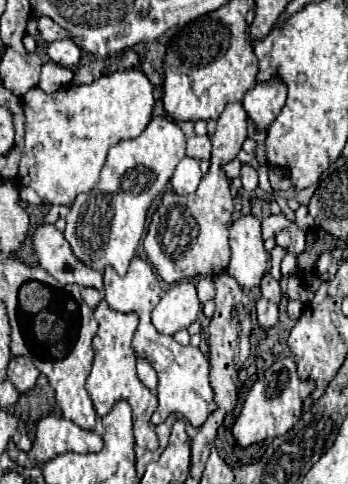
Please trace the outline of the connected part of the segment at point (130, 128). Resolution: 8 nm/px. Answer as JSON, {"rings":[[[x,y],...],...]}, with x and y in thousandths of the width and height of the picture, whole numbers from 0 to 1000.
{"rings":[[[399,140],[290,157],[261,174],[221,174],[152,194],[89,182],[60,202],[72,236],[72,314],[49,384],[95,388],[124,421],[204,426],[233,397],[273,388],[307,310],[353,285],[399,281],[440,236],[440,174]]]}

